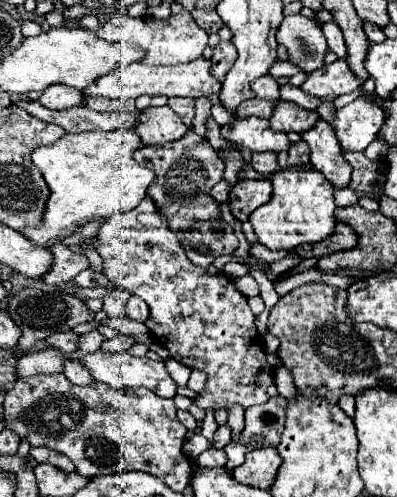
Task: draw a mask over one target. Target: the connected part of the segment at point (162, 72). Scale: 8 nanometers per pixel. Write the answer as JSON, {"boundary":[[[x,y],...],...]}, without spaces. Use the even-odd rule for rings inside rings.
{"boundary":[[[194,59],[184,65],[174,65],[174,67],[150,67],[144,63],[132,63],[130,67],[120,67],[110,71],[108,75],[102,75],[96,79],[88,89],[84,89],[84,95],[100,95],[100,97],[110,97],[110,99],[136,99],[140,95],[166,95],[166,97],[202,97],[202,95],[212,95],[218,93],[222,83],[212,77],[210,73],[210,59]]]}

